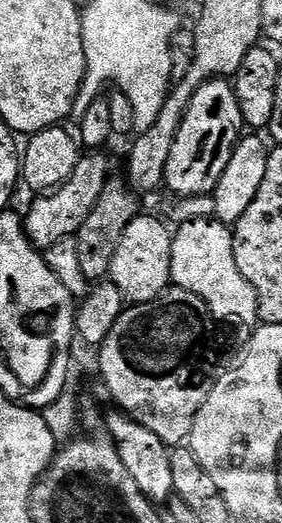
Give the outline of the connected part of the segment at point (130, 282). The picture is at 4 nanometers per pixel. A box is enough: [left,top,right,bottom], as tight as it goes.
[108,216,173,303]

